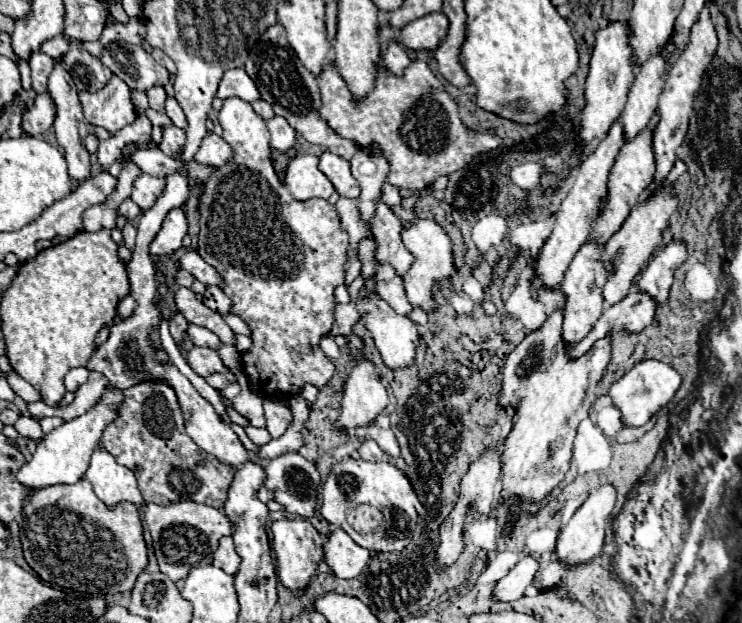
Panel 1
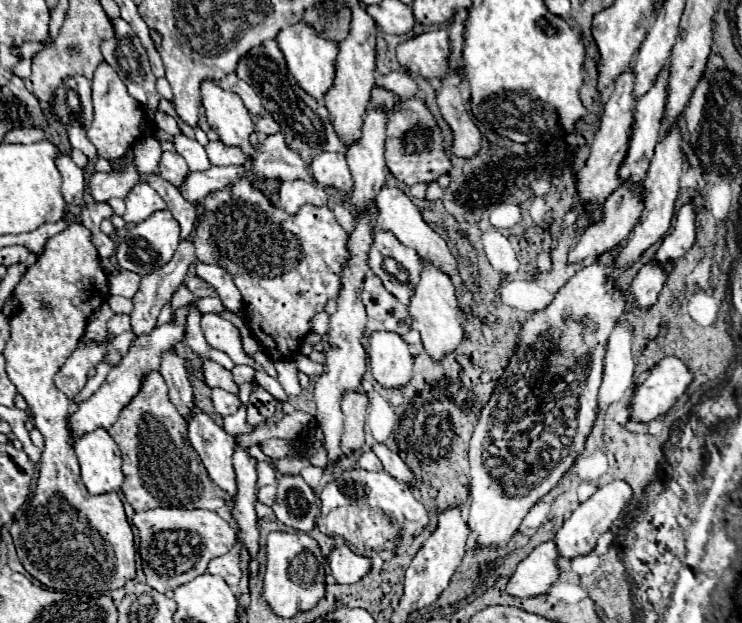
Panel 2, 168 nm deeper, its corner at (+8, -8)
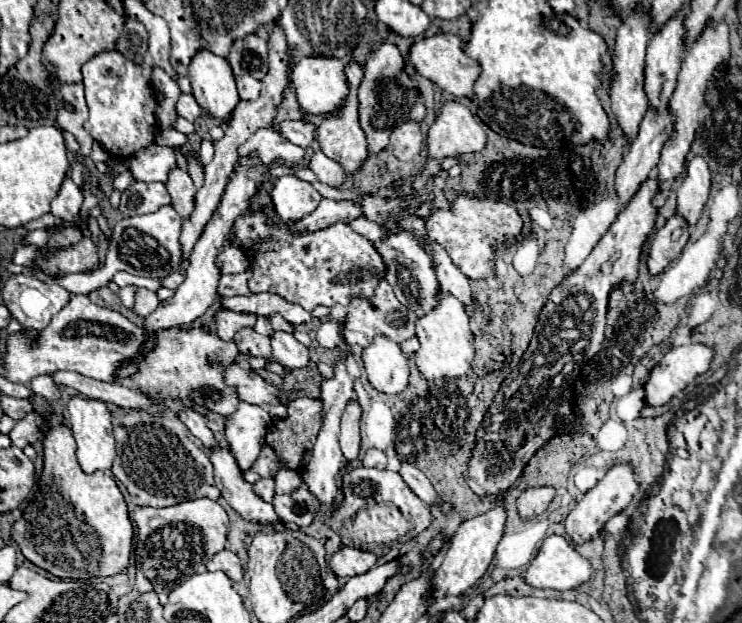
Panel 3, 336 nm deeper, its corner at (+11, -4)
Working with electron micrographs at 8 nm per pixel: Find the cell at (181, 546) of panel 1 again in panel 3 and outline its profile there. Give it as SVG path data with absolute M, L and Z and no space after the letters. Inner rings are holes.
M209 498L187 500L167 508L137 508L133 520L137 524L135 588L139 592L171 592L193 574L205 572L207 560L211 560L227 544L227 512Z

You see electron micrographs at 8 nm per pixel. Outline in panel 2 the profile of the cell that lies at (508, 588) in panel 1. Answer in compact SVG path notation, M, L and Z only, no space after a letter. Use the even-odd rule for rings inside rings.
M544 542L536 546L534 552L518 564L506 592L518 598L546 594L560 576L558 558L560 554L556 552L554 542Z

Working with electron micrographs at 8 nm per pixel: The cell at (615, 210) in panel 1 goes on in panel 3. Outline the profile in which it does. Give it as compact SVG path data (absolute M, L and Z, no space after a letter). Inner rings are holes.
M683 4L683 8L679 10L677 16L673 16L665 28L661 32L657 32L647 48L647 58L645 58L645 94L649 100L651 108L657 108L657 112L663 112L669 104L669 98L675 90L675 82L677 82L677 72L681 68L681 60L683 60L683 52L685 52L685 44L683 44L683 16L687 12L687 4Z

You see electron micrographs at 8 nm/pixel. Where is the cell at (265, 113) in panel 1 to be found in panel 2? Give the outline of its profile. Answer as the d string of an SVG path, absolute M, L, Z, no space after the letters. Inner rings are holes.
M260 116L256 118L256 130L264 136L270 136L270 134L276 134L276 132L282 132L280 126L276 124L276 120L272 120L272 116Z

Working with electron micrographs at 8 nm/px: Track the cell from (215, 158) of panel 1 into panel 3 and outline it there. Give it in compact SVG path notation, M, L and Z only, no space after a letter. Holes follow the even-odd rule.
M261 128L257 130L253 136L249 136L239 148L237 148L241 158L247 158L251 154L257 154L257 158L267 166L275 160L285 160L285 162L299 162L305 154L305 150L301 146L291 144L289 140L285 140L279 132L271 130L271 128Z

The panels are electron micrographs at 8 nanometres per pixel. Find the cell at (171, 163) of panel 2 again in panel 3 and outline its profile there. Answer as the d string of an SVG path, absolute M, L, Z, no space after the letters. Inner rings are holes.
M173 168L169 172L169 178L165 182L169 196L171 196L171 204L173 208L179 212L179 216L189 216L189 212L193 212L193 192L197 192L191 176L187 174L187 170L181 168Z

